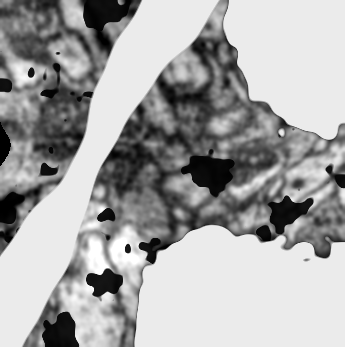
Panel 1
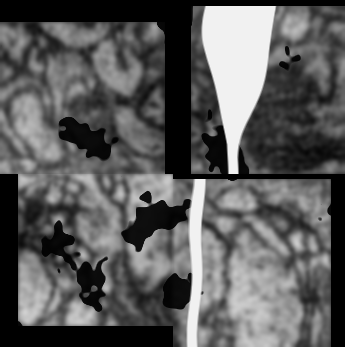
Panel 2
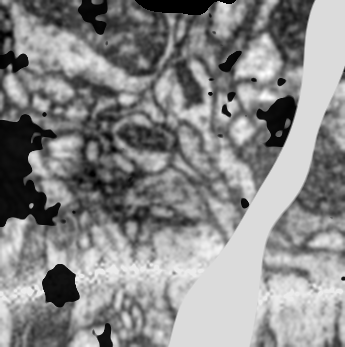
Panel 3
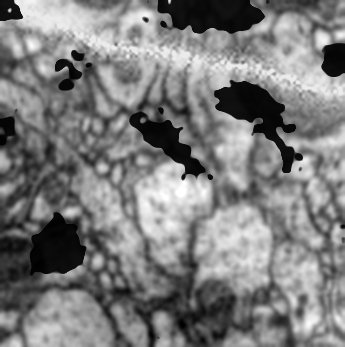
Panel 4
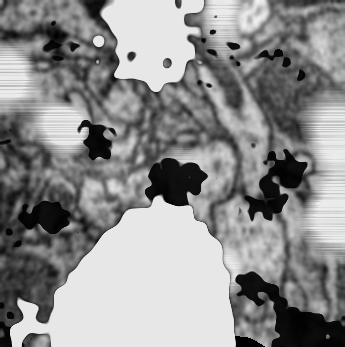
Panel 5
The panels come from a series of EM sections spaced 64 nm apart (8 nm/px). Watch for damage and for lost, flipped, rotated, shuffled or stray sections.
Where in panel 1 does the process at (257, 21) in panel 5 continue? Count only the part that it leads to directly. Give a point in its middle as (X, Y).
(68, 54)

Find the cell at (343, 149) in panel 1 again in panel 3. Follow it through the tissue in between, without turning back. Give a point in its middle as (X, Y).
(66, 146)

